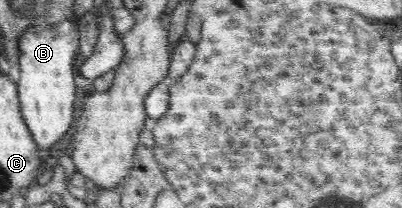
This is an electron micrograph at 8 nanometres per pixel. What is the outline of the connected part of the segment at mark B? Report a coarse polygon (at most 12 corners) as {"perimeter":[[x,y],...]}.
{"perimeter":[[78,24],[19,37],[20,110],[49,149],[75,119]]}

